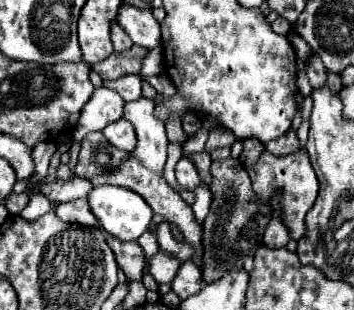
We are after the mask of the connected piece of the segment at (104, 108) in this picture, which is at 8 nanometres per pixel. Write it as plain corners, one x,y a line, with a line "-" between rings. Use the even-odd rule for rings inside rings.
97,88
91,100
83,106
79,124
75,126
75,142
83,140
89,132
103,130
107,124
123,118
123,106
125,100
109,88

